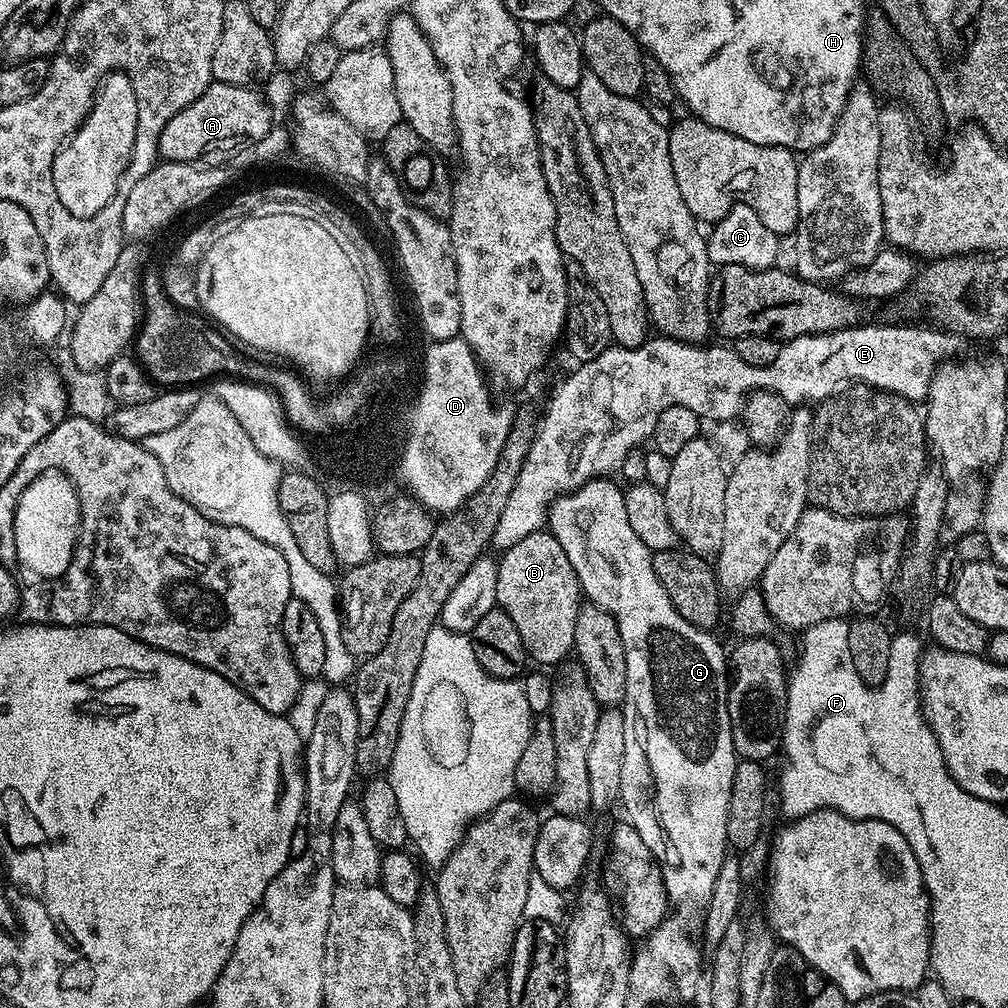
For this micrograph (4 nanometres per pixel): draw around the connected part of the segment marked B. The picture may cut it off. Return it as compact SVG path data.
M541 530L534 534L526 534L522 542L514 542L514 546L503 549L499 557L496 573L498 582L496 583L496 603L514 621L514 626L518 626L518 635L524 643L525 653L532 656L540 664L556 664L559 660L567 661L573 651L574 626L578 620L578 610L582 603L582 593L580 583L574 574L574 566L570 566L570 558L566 558L566 550L558 546L558 538L554 538L552 533Z

